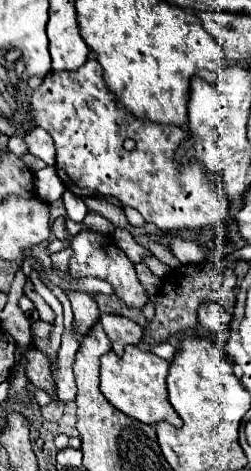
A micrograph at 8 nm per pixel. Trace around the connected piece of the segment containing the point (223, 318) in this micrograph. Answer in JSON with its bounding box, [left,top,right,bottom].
[198,301,230,331]

